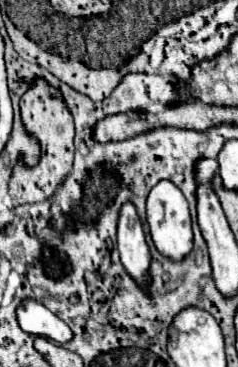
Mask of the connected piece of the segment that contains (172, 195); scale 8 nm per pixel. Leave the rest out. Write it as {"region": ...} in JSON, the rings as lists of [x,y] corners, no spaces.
{"region":[[[160,181],[150,191],[146,207],[148,207],[148,225],[150,225],[150,233],[152,233],[156,249],[164,257],[168,257],[172,261],[182,261],[192,251],[192,241],[194,241],[192,217],[190,217],[190,209],[188,209],[186,197],[170,181]]]}

